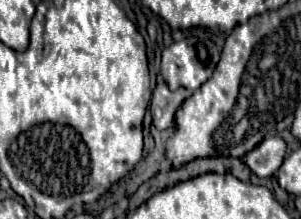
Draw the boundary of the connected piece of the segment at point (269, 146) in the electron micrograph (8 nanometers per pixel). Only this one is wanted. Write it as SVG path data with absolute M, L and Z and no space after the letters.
M279 136L265 138L249 154L245 154L245 164L259 178L267 178L279 170L285 156L285 142Z

